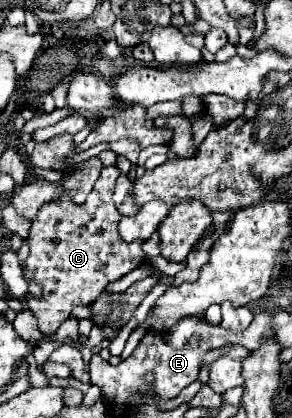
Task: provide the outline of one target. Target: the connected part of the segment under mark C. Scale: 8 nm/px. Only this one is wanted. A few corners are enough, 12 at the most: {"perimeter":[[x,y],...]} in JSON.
{"perimeter":[[103,167],[83,205],[63,191],[27,237],[23,277],[45,335],[147,261],[127,243]]}

